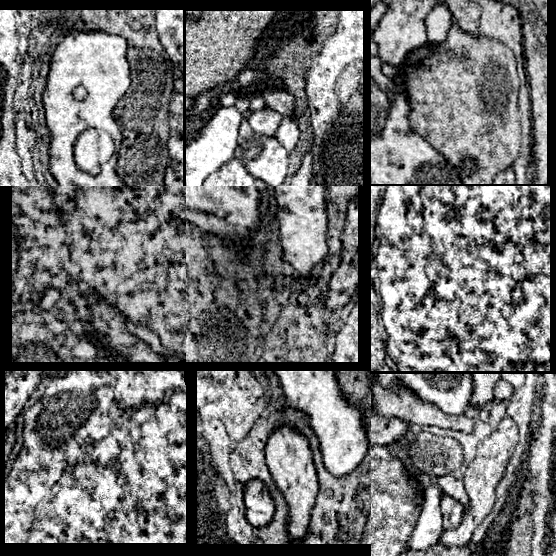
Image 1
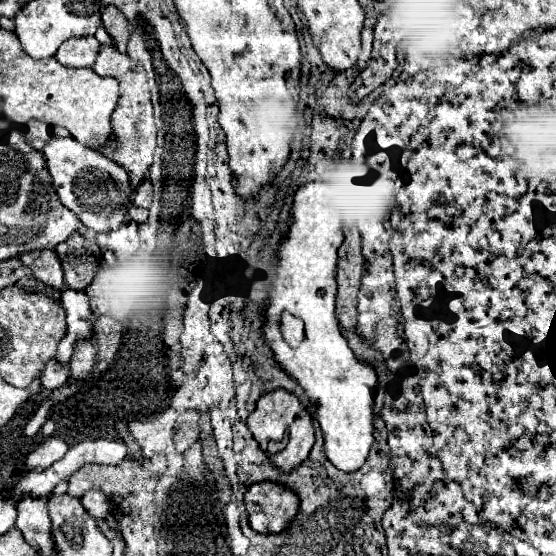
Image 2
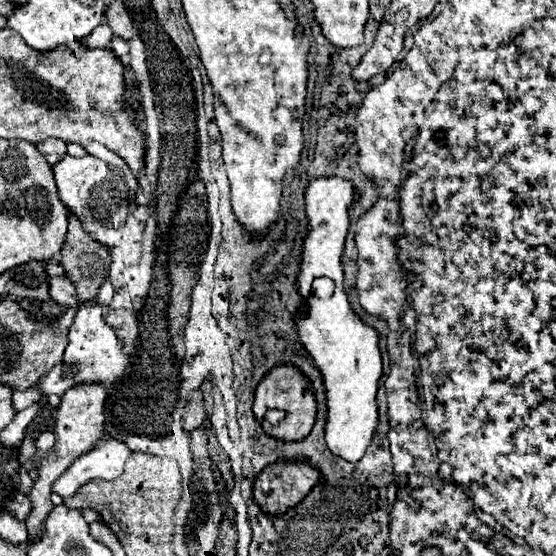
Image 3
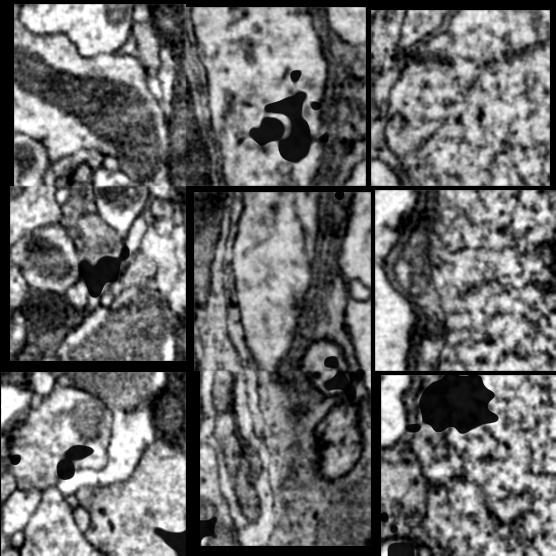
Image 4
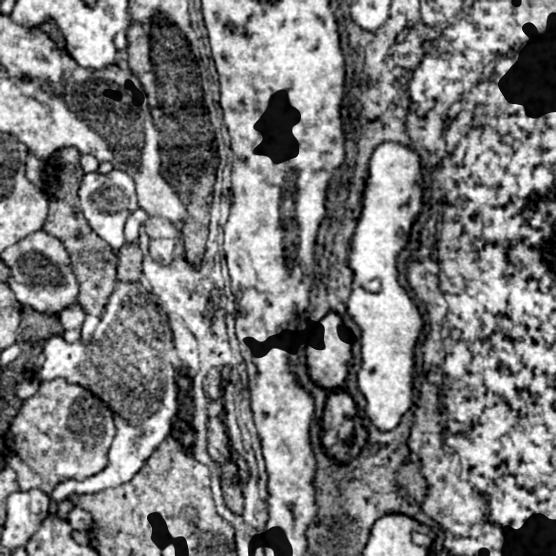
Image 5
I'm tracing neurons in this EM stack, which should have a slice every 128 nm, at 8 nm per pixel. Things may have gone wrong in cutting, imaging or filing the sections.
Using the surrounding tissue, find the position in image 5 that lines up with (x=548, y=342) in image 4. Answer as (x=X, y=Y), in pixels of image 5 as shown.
(x=544, y=338)

